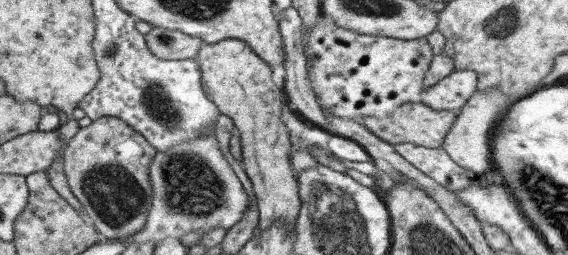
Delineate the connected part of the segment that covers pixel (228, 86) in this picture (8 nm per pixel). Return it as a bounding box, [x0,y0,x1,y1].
[193,38,300,230]

